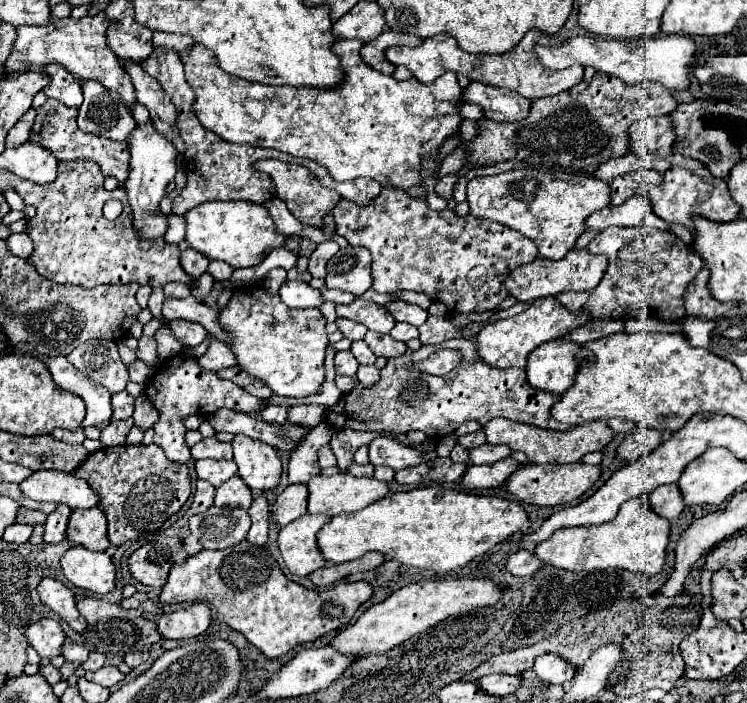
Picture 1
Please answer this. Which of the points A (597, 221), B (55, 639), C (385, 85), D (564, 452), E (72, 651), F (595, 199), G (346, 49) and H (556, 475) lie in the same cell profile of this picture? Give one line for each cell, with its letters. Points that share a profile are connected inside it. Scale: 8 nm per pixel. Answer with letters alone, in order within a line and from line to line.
A
B
C G
D
E
F
H

